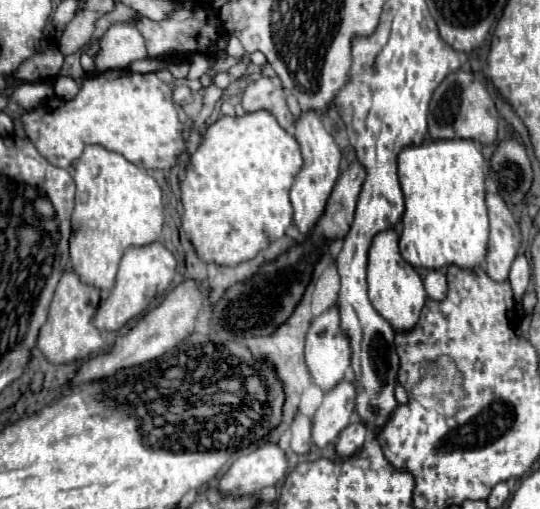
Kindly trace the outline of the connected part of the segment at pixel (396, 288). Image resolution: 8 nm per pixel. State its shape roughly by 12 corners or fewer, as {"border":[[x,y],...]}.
{"border":[[397,230],[369,248],[373,308],[399,332],[419,320],[423,280],[405,262]]}

